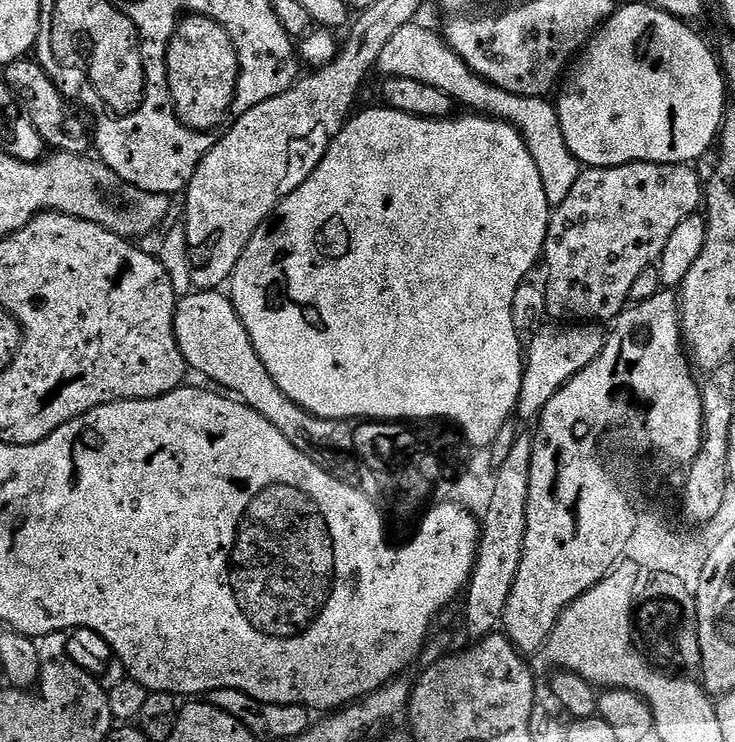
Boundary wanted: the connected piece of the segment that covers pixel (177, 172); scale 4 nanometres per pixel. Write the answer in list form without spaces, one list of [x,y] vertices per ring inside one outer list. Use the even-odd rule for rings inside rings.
[[[144,84],[144,101],[137,112],[117,115],[112,124],[116,132],[98,136],[99,163],[105,164],[117,181],[125,180],[129,189],[167,197],[172,192],[183,193],[211,149],[204,136],[184,136],[176,128],[179,118],[172,116],[172,107],[164,84]]]

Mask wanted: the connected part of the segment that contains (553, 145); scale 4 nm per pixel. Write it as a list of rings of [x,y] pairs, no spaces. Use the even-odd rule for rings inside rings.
[[[420,22],[402,26],[402,30],[398,30],[398,34],[394,34],[394,38],[390,38],[390,42],[386,42],[386,47],[383,48],[380,55],[378,68],[379,71],[385,72],[383,74],[385,77],[411,78],[413,82],[426,82],[426,86],[434,86],[434,90],[442,90],[442,94],[449,96],[457,105],[465,104],[468,107],[465,109],[471,110],[473,113],[483,114],[489,118],[504,120],[507,124],[513,124],[520,131],[520,137],[526,142],[530,154],[538,166],[538,174],[542,174],[542,186],[546,190],[546,202],[550,206],[566,202],[570,190],[574,190],[574,182],[578,182],[582,165],[570,150],[570,146],[566,146],[560,115],[556,112],[556,104],[551,99],[543,96],[510,94],[506,90],[494,86],[490,81],[481,78],[477,72],[470,70],[470,66],[466,66],[464,59],[450,47],[439,31],[431,32],[430,29],[423,28]]]

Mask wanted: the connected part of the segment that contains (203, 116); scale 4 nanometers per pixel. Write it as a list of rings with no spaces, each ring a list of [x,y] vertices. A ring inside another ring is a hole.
[[[192,14],[180,22],[177,35],[171,41],[171,84],[173,92],[176,92],[180,119],[196,128],[222,126],[228,120],[236,81],[233,40],[229,32],[217,20]]]

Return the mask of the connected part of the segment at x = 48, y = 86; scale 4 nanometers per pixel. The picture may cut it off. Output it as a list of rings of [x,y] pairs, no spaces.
[[[25,58],[22,60],[15,60],[13,64],[7,65],[6,68],[6,79],[12,95],[16,97],[23,115],[28,117],[30,123],[32,123],[38,130],[38,134],[42,134],[45,145],[49,149],[55,150],[56,152],[69,152],[71,156],[82,156],[85,155],[89,150],[88,147],[93,147],[94,136],[88,133],[88,124],[83,120],[82,117],[72,117],[72,112],[68,109],[68,104],[64,101],[64,96],[60,93],[60,88],[55,84],[54,81],[48,77],[48,72],[40,64],[35,64],[32,58]]]

